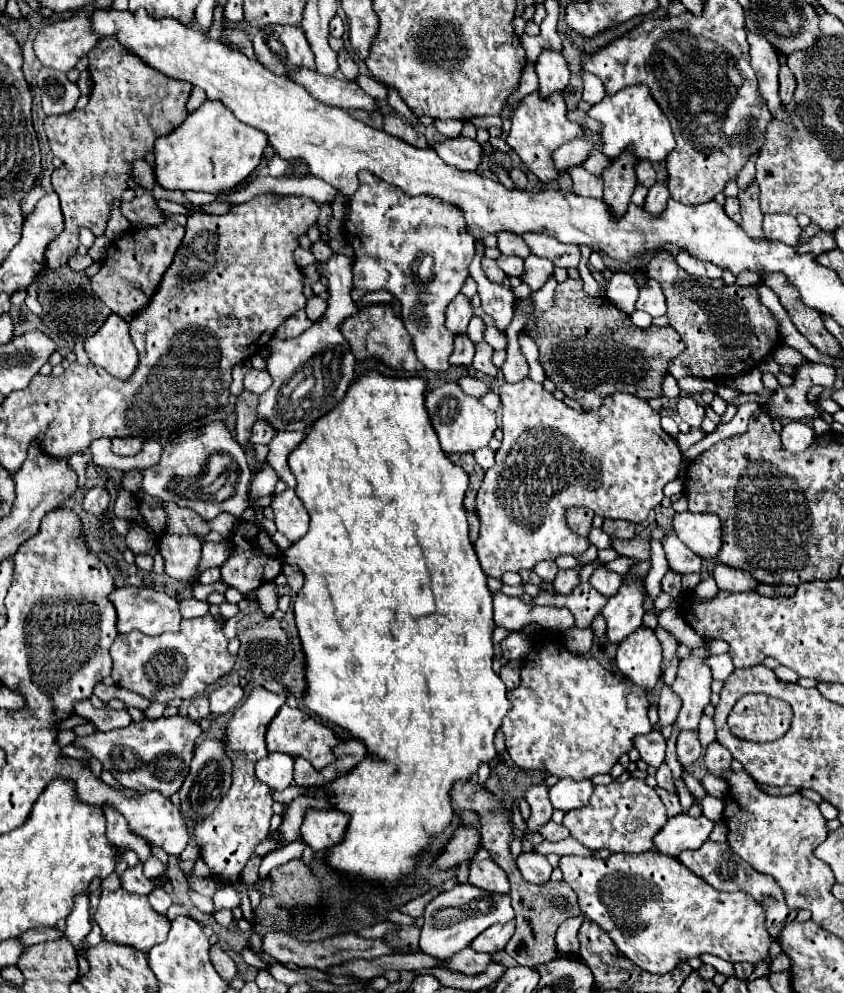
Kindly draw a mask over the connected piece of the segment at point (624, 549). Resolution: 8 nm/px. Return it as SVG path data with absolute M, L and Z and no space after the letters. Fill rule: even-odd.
M633 537L633 539L611 539L611 547L625 555L625 557L631 557L635 561L647 561L649 559L649 539L643 539L643 537Z

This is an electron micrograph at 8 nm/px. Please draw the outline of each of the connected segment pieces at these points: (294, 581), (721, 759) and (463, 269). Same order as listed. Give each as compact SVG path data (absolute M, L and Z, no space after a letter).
M285 565L285 567L283 567L283 573L287 575L287 583L289 583L291 591L297 593L297 591L303 587L303 573L291 569L291 565Z
M711 741L707 745L707 749L705 749L705 765L707 765L711 775L721 777L725 771L731 769L731 761L733 761L733 755L719 741Z
M369 171L359 173L359 189L349 199L349 213L345 219L347 239L355 249L353 263L353 293L351 297L357 301L369 291L387 289L401 301L403 323L413 339L417 359L431 371L447 371L449 355L453 353L453 335L445 329L445 309L453 301L453 297L461 291L467 275L469 263L475 255L475 239L465 227L465 217L461 209L453 209L453 205L441 205L441 201L433 201L431 197L409 197L401 193L401 189L373 177Z

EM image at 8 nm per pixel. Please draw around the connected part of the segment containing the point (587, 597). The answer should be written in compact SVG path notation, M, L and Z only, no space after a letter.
M589 581L579 583L569 595L561 595L557 593L545 593L541 591L535 599L531 599L533 605L558 606L571 609L571 613L575 615L577 627L589 627L593 617L601 613L603 605L607 603L607 599L601 597L601 593L597 593Z

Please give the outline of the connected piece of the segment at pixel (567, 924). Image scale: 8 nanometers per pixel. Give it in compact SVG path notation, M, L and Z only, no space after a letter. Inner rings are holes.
M583 915L581 917L571 917L567 921L563 921L557 929L557 949L561 953L571 953L571 955L577 955L579 953L579 939L577 939L577 929L579 925L583 923Z

